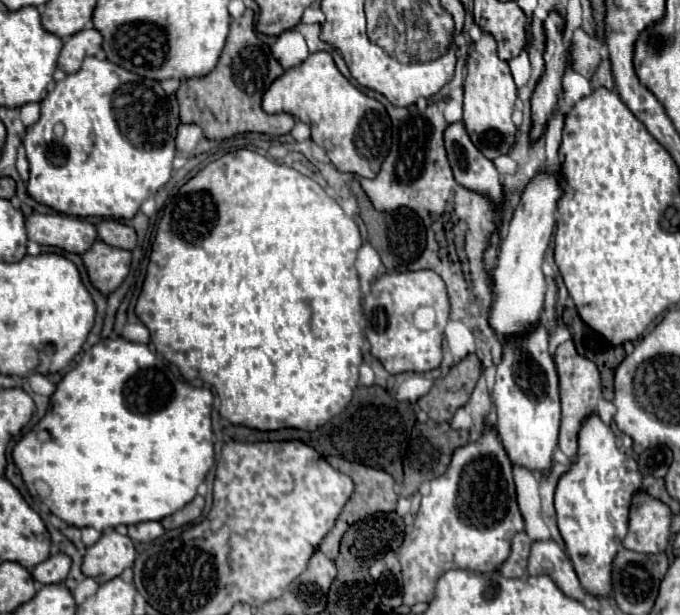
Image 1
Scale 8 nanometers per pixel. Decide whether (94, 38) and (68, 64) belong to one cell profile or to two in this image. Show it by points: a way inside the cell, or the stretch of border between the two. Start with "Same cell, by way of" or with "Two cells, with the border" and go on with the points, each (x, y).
Same cell, by way of (85, 36), (64, 57)

